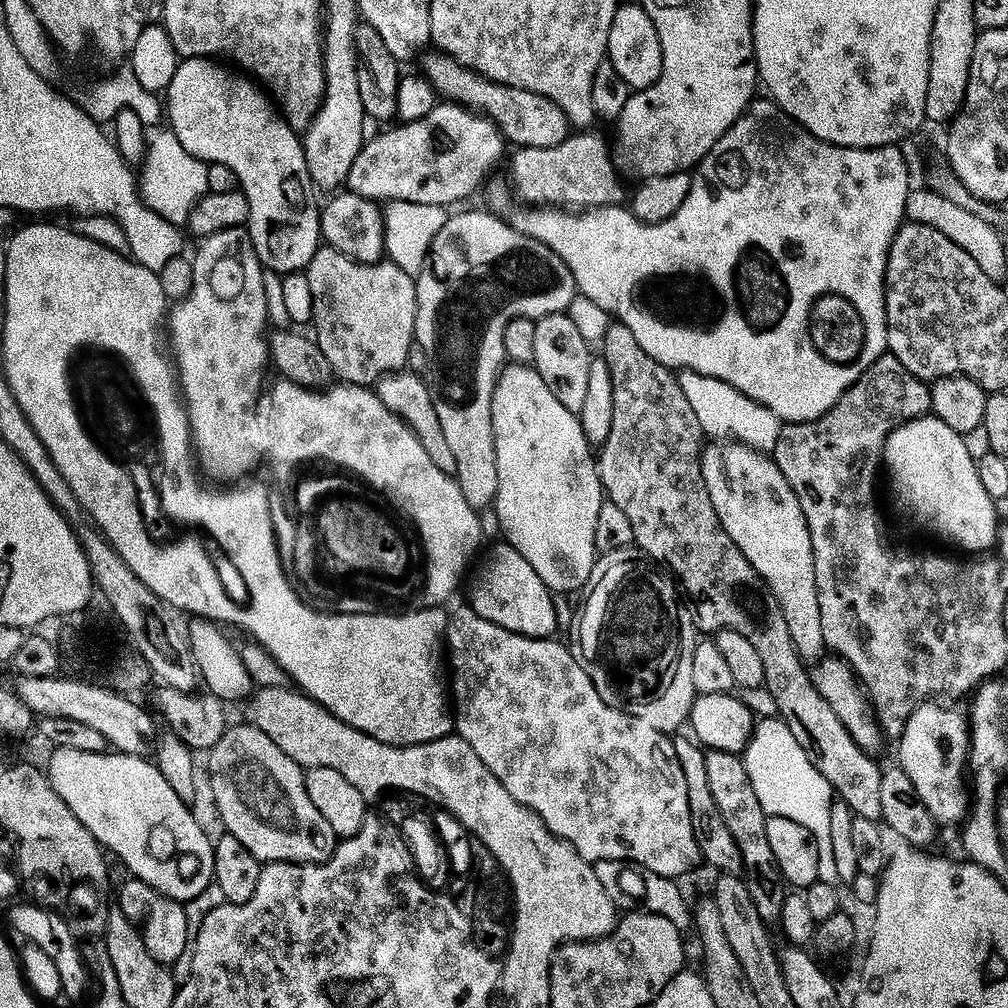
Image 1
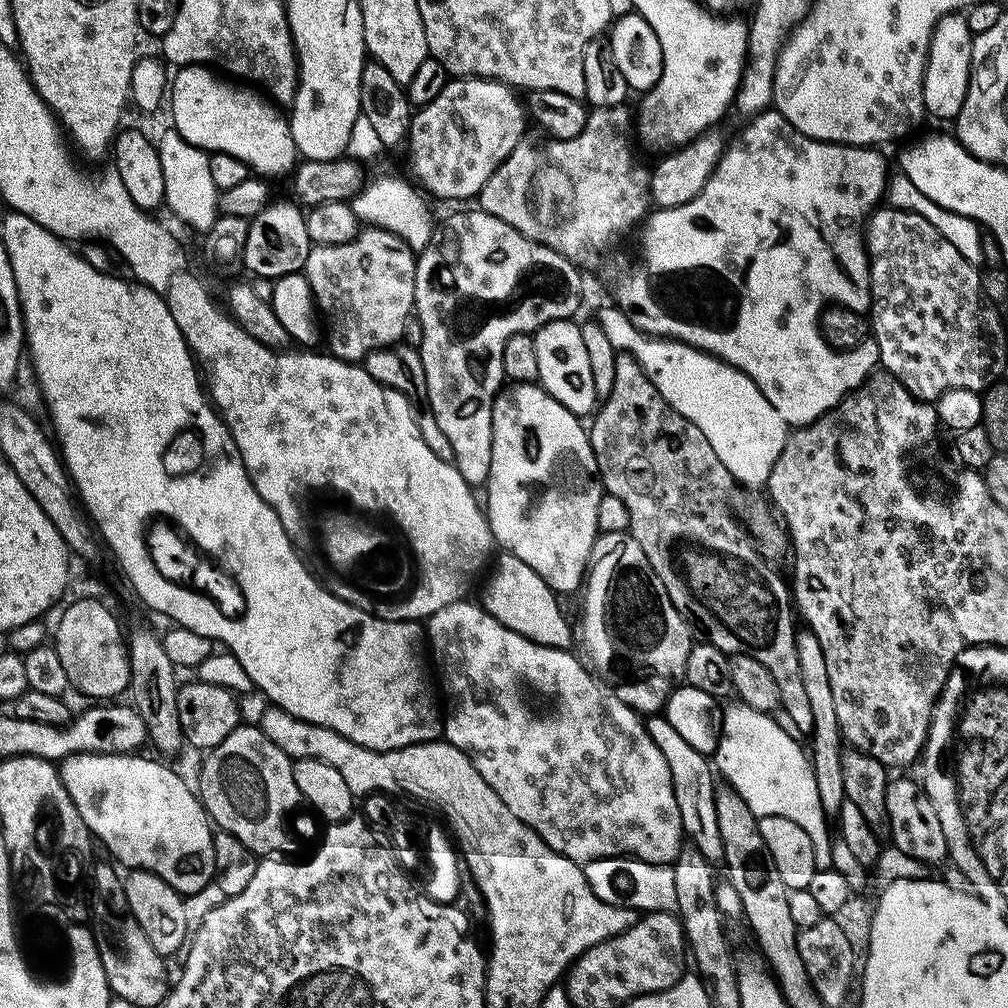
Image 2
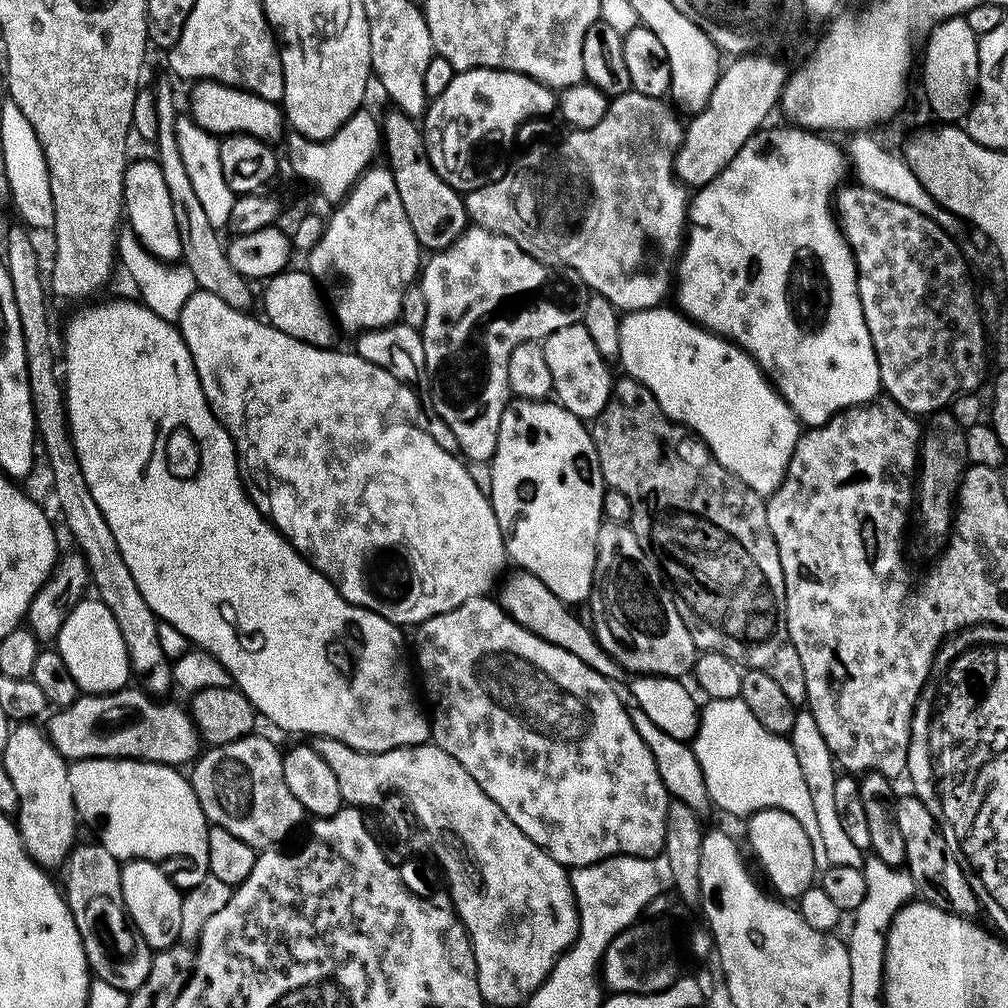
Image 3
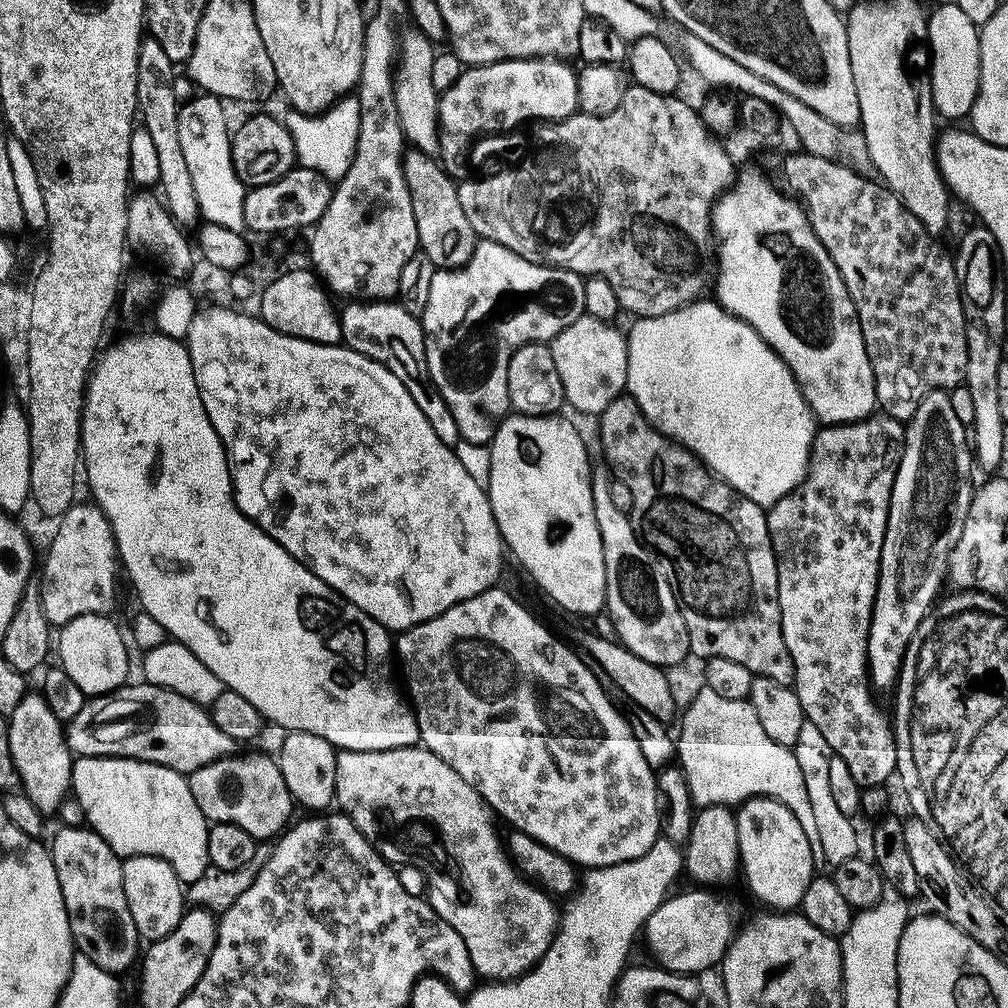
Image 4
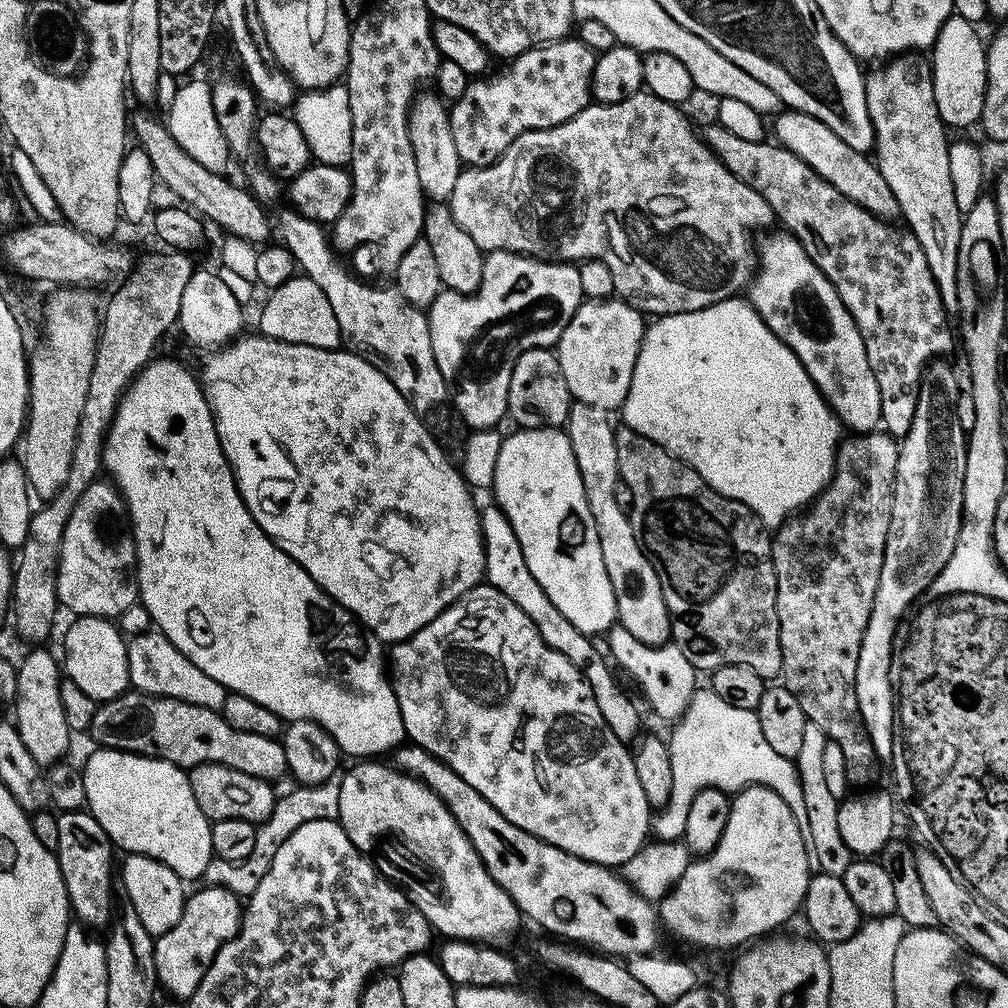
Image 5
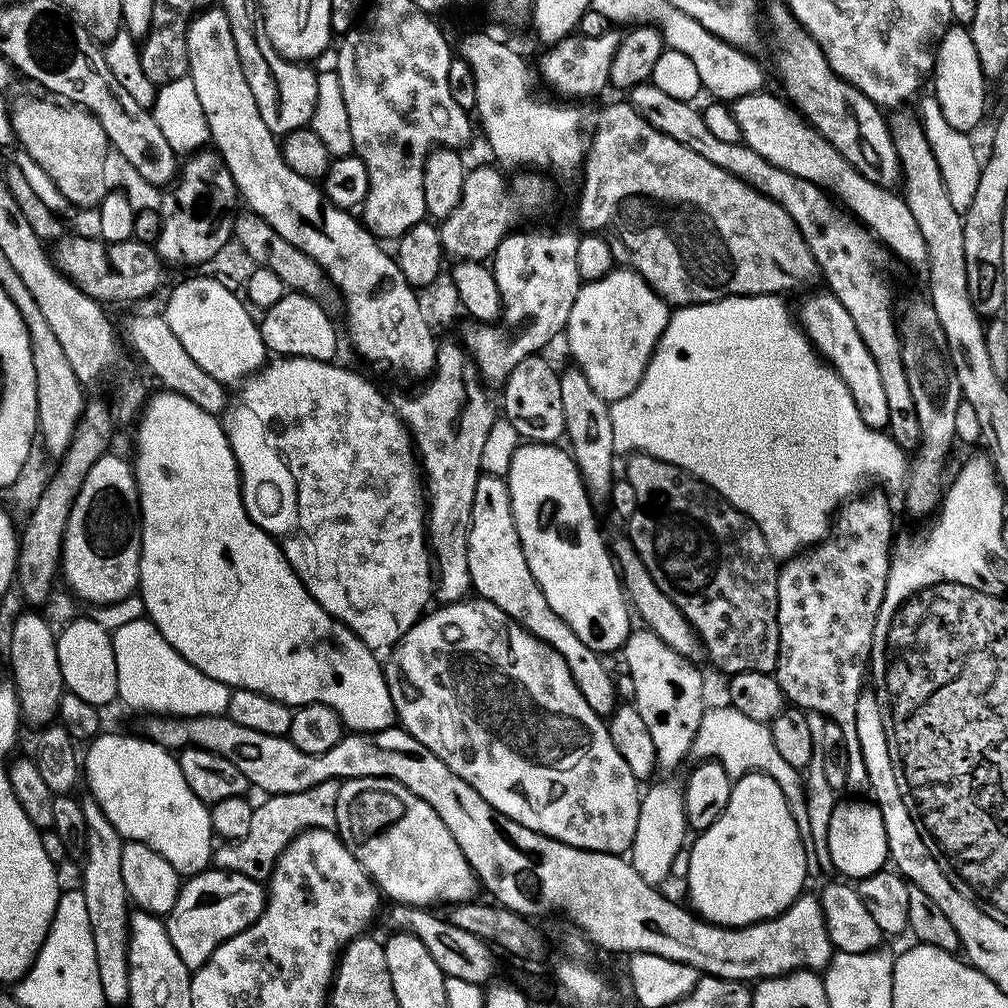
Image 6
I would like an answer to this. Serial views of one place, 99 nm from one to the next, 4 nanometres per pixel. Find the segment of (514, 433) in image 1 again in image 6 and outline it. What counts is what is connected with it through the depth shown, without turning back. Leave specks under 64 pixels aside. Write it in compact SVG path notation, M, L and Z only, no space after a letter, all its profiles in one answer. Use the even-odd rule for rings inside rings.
M531 442L521 443L517 448L506 477L506 487L512 499L512 517L520 545L526 554L526 562L530 566L530 574L534 574L542 594L546 594L550 610L554 610L554 614L558 614L558 618L562 618L562 622L566 622L566 626L570 626L570 630L574 630L574 634L578 634L578 638L582 638L590 650L601 654L616 652L624 647L628 633L634 628L634 623L628 617L630 604L617 562L606 540L604 544L600 537L600 528L592 517L593 501L584 486L584 480L571 455L561 448L556 444Z

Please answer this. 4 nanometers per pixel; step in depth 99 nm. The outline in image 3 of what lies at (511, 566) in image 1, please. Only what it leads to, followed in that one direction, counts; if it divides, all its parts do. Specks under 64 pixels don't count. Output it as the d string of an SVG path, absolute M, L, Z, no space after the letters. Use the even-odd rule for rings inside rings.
M513 571L513 575L503 581L499 589L498 600L508 616L514 617L522 627L530 630L544 641L574 654L574 658L582 658L586 666L602 674L607 680L615 681L616 675L621 675L622 669L603 646L599 639L595 640L591 632L571 613L573 612L564 601L558 599L544 582L529 572Z

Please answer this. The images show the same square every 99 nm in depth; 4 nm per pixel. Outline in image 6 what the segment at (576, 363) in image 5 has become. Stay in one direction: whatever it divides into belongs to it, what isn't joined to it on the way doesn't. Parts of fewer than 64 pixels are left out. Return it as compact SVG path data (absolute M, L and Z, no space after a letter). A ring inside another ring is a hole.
M615 268L600 280L581 283L578 298L570 306L568 352L598 398L621 400L642 382L669 315L669 305L632 269Z

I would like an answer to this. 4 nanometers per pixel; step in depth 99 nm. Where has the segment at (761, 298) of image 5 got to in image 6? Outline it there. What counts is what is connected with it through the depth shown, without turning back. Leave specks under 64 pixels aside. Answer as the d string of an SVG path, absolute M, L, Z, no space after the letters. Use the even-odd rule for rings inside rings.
M821 290L801 302L798 323L808 335L812 347L832 365L842 382L846 382L858 406L858 414L862 414L862 422L873 430L887 429L890 406L886 406L886 389L882 387L882 378L878 374L878 366L874 366L874 358L870 358L870 350L866 350L866 342L862 342L862 334L858 334L858 326L854 326L854 318L846 314L846 306L842 306L842 302L838 302L831 292Z

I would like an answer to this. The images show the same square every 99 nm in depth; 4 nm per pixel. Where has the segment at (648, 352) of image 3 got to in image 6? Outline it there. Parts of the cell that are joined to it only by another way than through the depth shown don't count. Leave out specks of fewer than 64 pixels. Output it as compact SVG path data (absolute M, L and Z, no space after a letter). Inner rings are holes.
M776 294L727 296L725 300L715 300L709 304L677 307L669 315L666 330L660 336L660 342L644 371L642 382L638 382L638 386L629 396L611 401L610 404L612 410L610 422L614 426L614 446L617 453L644 452L647 456L658 458L675 468L683 468L688 475L695 476L701 484L707 484L717 496L734 505L739 512L747 514L759 526L760 532L766 538L766 546L770 546L770 554L780 562L797 555L809 546L819 544L830 531L830 521L834 513L845 501L855 497L867 480L877 480L878 483L885 484L885 486L880 485L885 489L903 489L910 472L909 457L904 457L907 456L905 449L899 448L887 431L870 429L866 426L866 422L862 422L862 414L858 414L858 406L846 382L842 382L842 378L832 369L832 365L812 347L793 309L791 312L784 300L787 299Z

